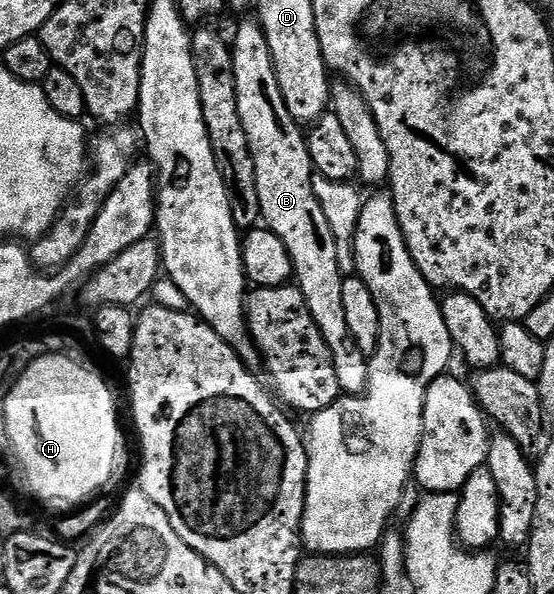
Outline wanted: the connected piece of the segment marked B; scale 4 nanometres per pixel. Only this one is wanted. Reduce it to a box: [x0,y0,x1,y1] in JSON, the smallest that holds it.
[231,19,369,395]

